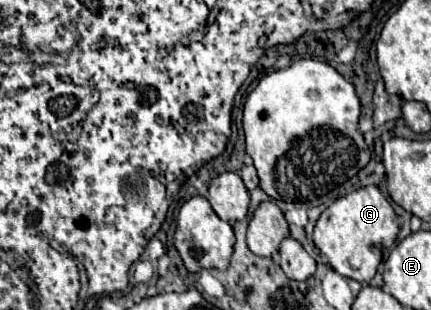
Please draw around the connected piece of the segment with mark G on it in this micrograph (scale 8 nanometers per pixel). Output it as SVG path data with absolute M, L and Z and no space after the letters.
M368 185L328 205L316 221L312 241L334 271L338 271L342 277L368 283L376 275L376 269L384 257L384 249L394 245L398 231L396 213L390 201L376 185Z

